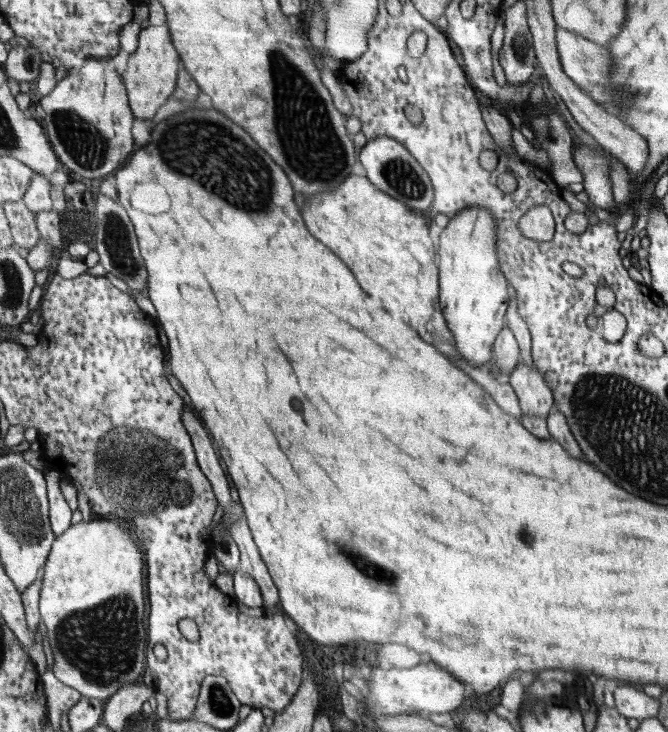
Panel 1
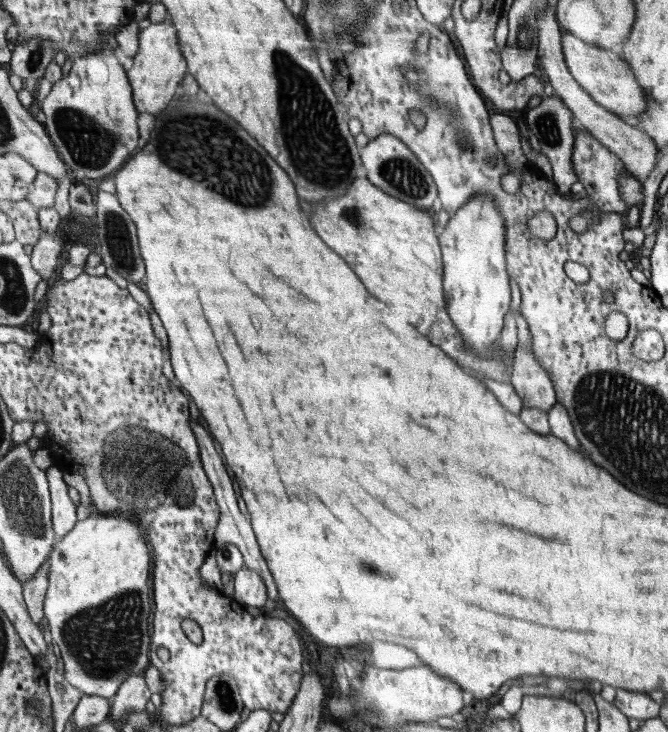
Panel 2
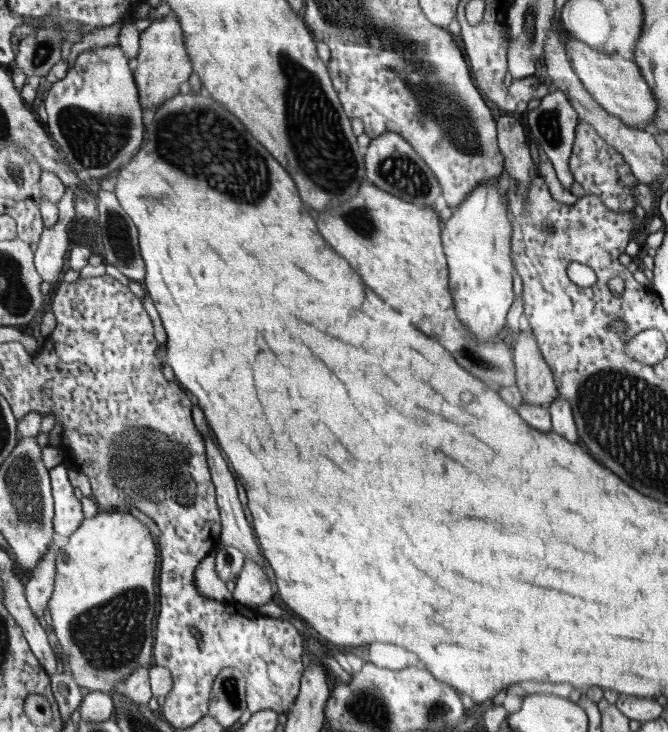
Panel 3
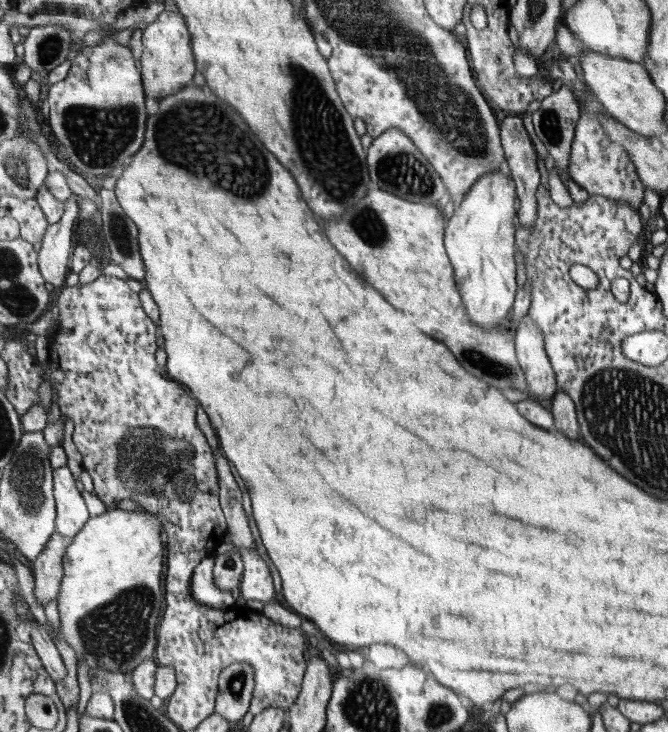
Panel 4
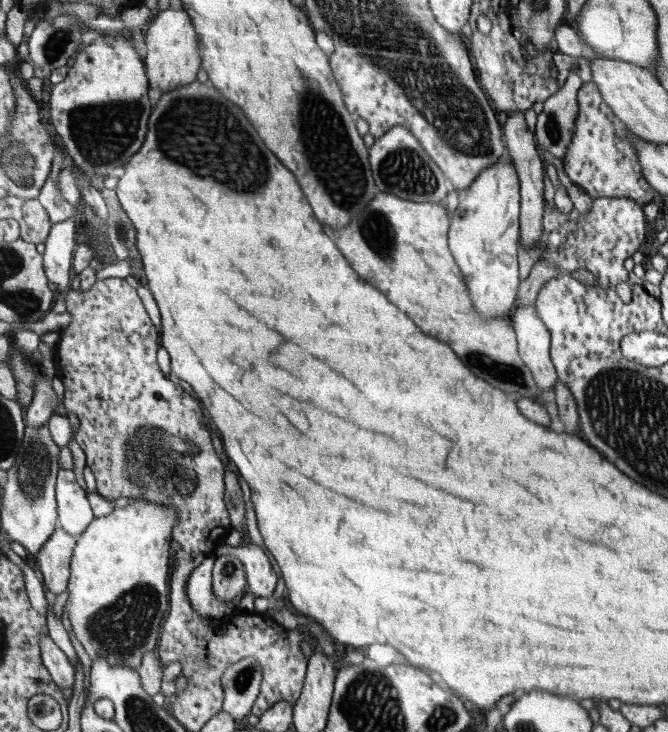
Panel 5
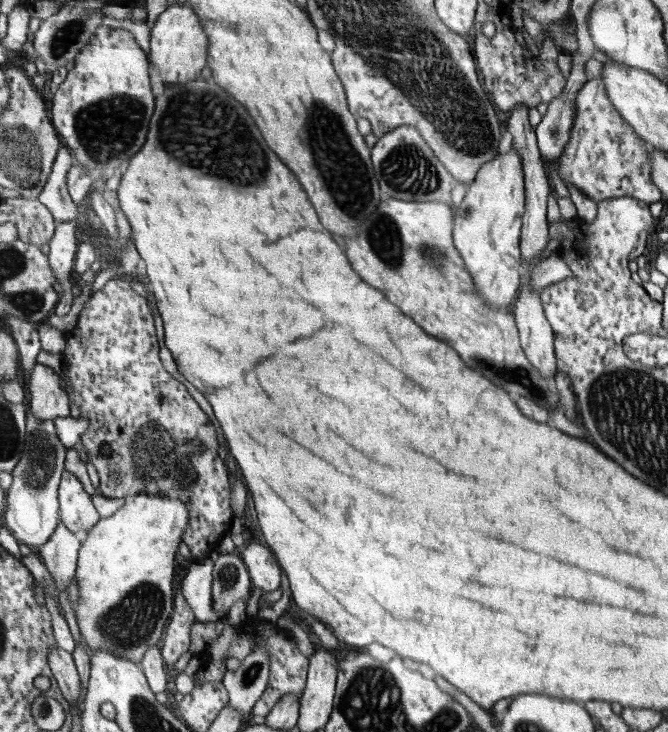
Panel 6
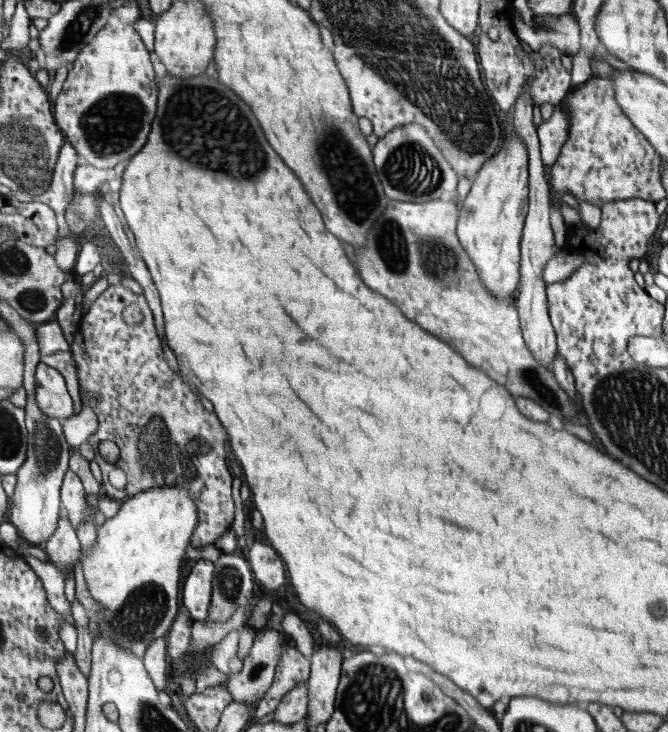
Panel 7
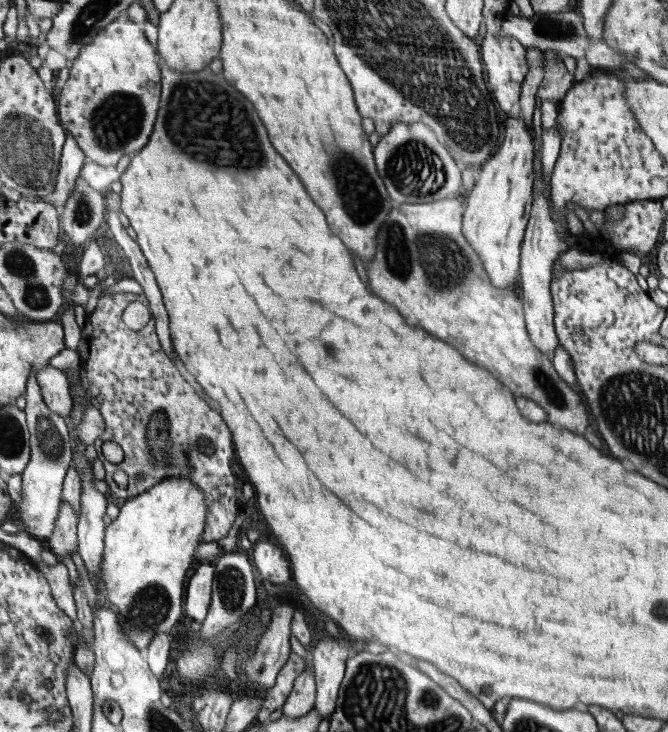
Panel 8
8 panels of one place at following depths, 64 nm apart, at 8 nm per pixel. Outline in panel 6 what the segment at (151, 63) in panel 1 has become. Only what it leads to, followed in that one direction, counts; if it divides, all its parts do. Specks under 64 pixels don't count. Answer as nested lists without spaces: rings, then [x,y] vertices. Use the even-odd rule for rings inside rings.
[[[174,3],[158,16],[150,35],[150,62],[160,68],[165,86],[168,83],[185,83],[198,79],[202,69],[208,65],[208,57],[209,36],[190,4]]]

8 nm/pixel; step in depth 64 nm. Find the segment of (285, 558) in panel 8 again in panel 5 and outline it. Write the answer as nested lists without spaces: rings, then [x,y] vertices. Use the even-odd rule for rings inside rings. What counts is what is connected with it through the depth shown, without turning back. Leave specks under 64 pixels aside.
[[[254,543],[238,547],[226,544],[222,547],[221,553],[236,555],[242,561],[247,578],[245,594],[272,600],[272,594],[278,582],[278,574],[274,571],[268,554],[262,548]]]

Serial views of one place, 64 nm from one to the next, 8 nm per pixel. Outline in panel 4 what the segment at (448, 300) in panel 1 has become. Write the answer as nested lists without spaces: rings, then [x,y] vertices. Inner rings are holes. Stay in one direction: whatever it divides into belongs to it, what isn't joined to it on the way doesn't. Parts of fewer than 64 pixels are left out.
[[[502,170],[486,173],[472,186],[454,209],[454,214],[446,226],[446,250],[456,271],[457,285],[465,303],[469,319],[483,329],[493,329],[507,324],[506,316],[511,312],[516,294],[516,262],[514,262],[514,234],[516,224],[516,193],[514,182]]]

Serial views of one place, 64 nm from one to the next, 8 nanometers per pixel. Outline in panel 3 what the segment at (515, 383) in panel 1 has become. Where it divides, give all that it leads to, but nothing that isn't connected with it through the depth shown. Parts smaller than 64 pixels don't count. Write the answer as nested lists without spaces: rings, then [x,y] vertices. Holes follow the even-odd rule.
[[[519,331],[512,346],[513,359],[517,365],[516,387],[522,393],[523,402],[549,406],[560,394],[553,371],[542,356],[534,331]]]

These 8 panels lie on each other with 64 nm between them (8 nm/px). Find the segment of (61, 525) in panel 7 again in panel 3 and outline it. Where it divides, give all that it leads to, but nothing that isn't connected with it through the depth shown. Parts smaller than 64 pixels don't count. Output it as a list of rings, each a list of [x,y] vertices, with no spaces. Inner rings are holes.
[[[52,542],[40,564],[34,568],[25,581],[25,598],[37,616],[47,615],[48,601],[54,591],[57,573],[57,552],[59,552],[59,546]]]

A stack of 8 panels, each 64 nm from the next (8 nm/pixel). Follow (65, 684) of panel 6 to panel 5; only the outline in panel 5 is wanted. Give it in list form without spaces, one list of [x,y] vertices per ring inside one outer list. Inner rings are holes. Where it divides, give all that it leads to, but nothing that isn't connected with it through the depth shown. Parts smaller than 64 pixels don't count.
[[[46,634],[41,637],[41,657],[53,681],[61,690],[73,688],[75,668],[68,656]]]

